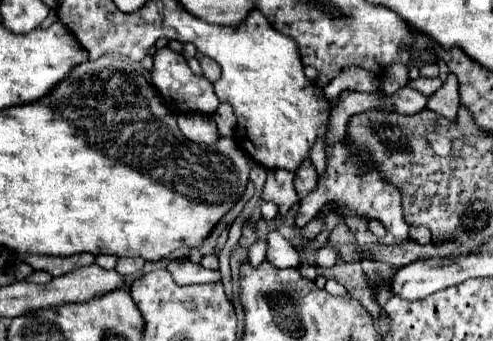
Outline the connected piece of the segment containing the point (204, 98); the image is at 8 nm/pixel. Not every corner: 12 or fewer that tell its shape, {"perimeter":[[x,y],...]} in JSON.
{"perimeter":[[172,48],[154,54],[154,88],[174,114],[214,114],[212,82]]}

